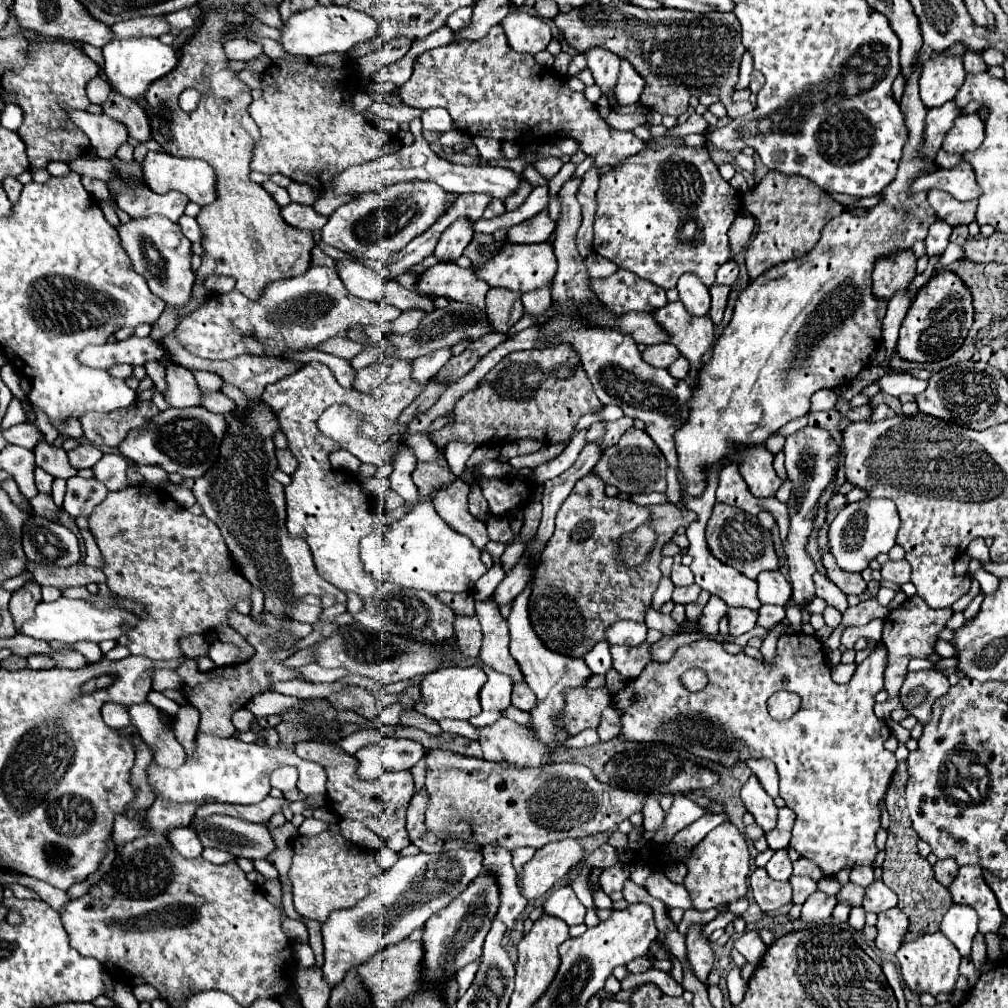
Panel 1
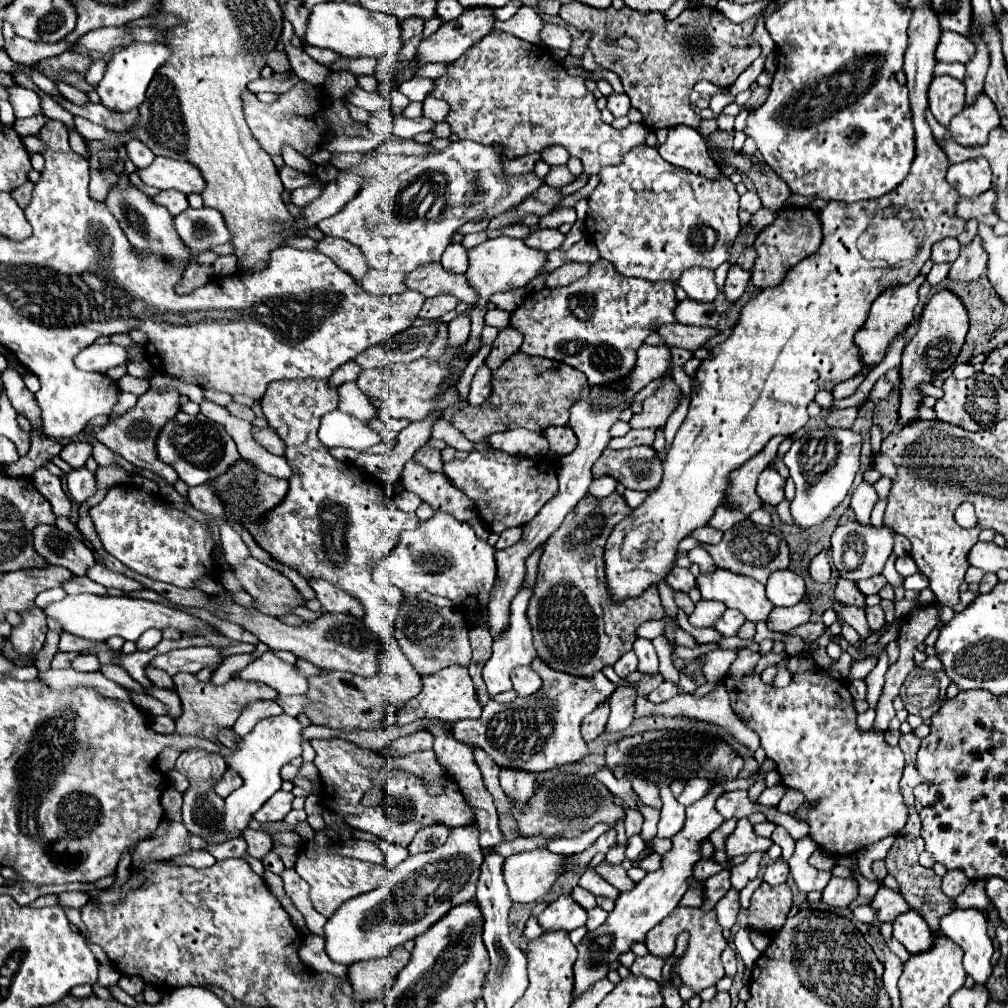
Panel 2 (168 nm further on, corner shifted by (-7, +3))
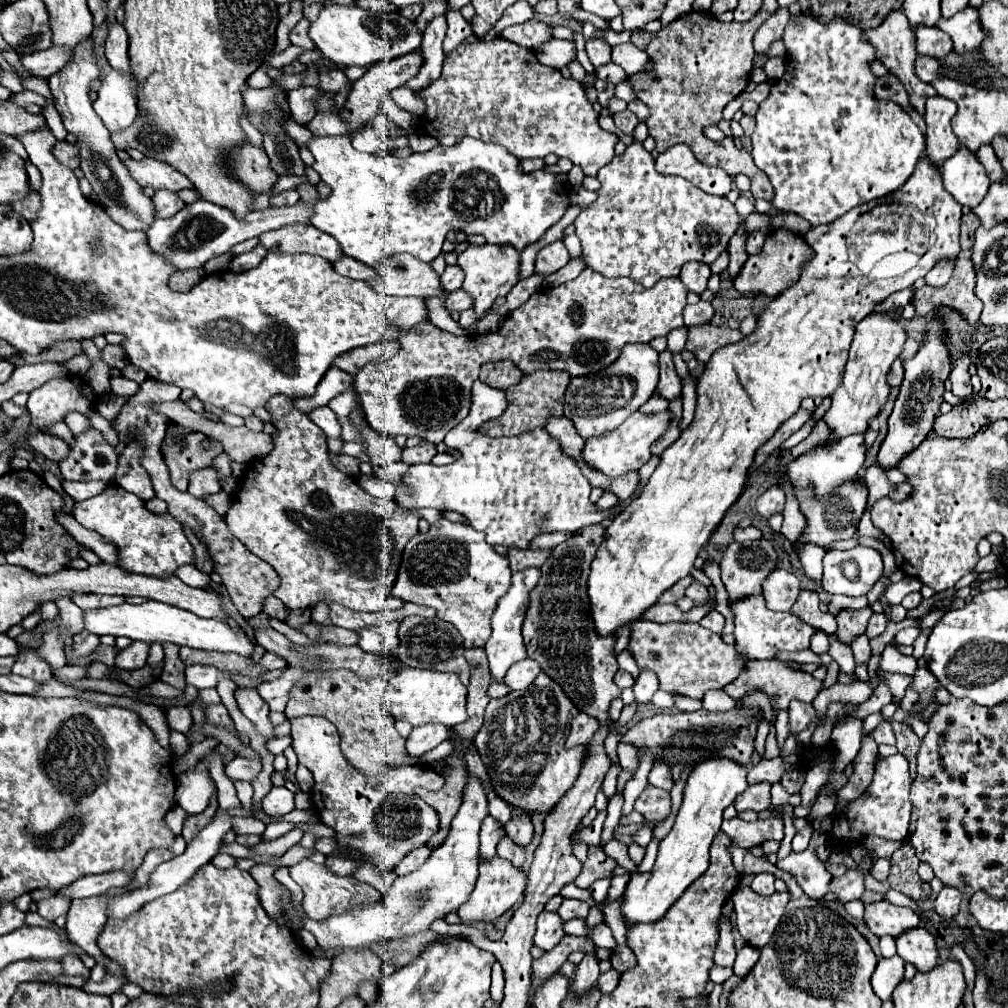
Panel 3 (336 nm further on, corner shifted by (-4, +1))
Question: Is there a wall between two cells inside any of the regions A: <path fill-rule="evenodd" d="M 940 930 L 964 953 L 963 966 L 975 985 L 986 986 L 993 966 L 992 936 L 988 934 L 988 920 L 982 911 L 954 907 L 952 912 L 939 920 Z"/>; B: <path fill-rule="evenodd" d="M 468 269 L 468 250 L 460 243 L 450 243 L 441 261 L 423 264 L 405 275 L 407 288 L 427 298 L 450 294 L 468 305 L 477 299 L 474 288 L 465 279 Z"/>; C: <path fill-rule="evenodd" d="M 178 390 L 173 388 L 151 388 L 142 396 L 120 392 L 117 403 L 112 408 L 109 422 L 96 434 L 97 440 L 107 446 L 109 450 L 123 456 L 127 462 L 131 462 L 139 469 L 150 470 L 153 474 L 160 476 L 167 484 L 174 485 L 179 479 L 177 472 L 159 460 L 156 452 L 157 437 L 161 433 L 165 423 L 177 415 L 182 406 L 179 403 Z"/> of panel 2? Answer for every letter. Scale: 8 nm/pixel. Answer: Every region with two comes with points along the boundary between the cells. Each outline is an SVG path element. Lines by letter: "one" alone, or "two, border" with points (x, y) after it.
A: one
B: two, border (441, 261), (441, 265), (448, 271), (463, 275)
C: two, border (138, 397), (132, 407), (109, 421)

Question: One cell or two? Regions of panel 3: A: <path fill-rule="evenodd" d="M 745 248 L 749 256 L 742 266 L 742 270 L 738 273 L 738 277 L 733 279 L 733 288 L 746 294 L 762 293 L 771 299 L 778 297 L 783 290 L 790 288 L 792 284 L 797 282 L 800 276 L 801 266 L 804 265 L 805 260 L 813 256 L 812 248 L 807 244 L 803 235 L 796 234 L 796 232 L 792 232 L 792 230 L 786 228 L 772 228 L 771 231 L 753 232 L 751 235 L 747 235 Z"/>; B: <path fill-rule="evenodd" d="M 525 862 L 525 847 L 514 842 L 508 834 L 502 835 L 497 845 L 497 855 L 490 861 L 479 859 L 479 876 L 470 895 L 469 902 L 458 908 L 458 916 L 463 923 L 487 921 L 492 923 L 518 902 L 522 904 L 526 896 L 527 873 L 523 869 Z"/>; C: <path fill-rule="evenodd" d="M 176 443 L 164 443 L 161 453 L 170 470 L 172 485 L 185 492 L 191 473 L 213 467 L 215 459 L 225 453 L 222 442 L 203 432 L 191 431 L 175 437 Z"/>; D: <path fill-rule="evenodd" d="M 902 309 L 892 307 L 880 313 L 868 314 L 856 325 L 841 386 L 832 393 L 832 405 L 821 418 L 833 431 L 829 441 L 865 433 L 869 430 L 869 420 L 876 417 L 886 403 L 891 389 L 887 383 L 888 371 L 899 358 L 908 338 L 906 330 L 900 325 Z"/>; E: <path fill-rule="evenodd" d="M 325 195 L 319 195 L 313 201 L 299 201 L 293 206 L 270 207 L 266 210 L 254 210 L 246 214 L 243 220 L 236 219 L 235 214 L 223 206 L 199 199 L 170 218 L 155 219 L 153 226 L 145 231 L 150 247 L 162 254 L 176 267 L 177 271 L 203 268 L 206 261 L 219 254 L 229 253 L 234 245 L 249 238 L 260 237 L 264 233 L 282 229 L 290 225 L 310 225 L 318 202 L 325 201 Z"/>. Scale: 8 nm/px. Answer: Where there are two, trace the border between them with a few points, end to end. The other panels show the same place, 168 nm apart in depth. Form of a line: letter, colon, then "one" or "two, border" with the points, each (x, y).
A: two, border (767, 231), (761, 249), (757, 253), (749, 255)
B: two, border (496, 855), (507, 858), (514, 865), (522, 867)
C: one
D: one
E: one

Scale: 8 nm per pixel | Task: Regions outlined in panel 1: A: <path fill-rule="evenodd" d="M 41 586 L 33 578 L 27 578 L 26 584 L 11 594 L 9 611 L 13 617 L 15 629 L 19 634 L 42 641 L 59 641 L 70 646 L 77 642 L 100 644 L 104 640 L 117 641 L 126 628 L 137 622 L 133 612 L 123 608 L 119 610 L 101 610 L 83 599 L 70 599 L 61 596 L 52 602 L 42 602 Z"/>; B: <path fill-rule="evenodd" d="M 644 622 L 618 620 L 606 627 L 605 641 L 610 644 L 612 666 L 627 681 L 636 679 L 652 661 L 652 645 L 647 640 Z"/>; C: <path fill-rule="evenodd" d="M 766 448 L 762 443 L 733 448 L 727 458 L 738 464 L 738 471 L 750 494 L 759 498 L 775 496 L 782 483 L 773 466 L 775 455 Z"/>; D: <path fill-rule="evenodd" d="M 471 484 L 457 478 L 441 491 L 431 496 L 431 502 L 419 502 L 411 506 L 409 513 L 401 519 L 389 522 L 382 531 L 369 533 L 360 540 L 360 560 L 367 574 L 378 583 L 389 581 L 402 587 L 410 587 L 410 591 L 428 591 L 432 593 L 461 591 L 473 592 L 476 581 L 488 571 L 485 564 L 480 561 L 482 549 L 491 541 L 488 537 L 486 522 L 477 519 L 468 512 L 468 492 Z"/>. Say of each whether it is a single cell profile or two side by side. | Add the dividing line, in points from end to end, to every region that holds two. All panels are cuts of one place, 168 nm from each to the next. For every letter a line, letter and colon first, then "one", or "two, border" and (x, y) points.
A: two, border (41, 602), (33, 609), (31, 617), (19, 630)
B: two, border (647, 640), (635, 646), (620, 644), (613, 644), (611, 646)
C: one
D: two, border (431, 502), (437, 514), (451, 528), (464, 534), (480, 550)

